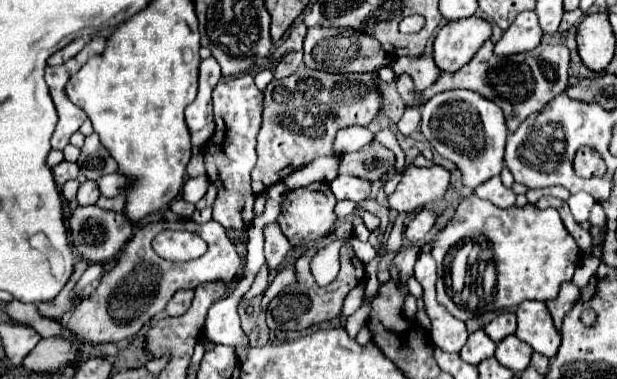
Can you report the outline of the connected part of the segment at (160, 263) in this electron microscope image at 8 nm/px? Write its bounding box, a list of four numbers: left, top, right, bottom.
[66,220,242,342]

